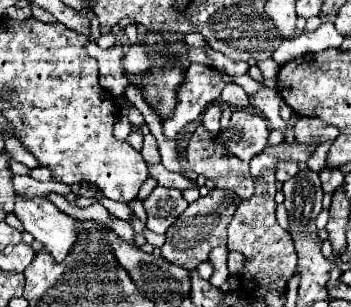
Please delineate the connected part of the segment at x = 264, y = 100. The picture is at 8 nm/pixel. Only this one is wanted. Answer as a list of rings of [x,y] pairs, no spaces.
[[[262,89],[256,95],[250,95],[250,99],[252,99],[252,107],[264,113],[264,117],[268,119],[272,129],[280,129],[280,131],[286,129],[286,123],[282,121],[280,113],[278,113],[282,99],[280,99],[280,95],[276,95],[276,89]]]

